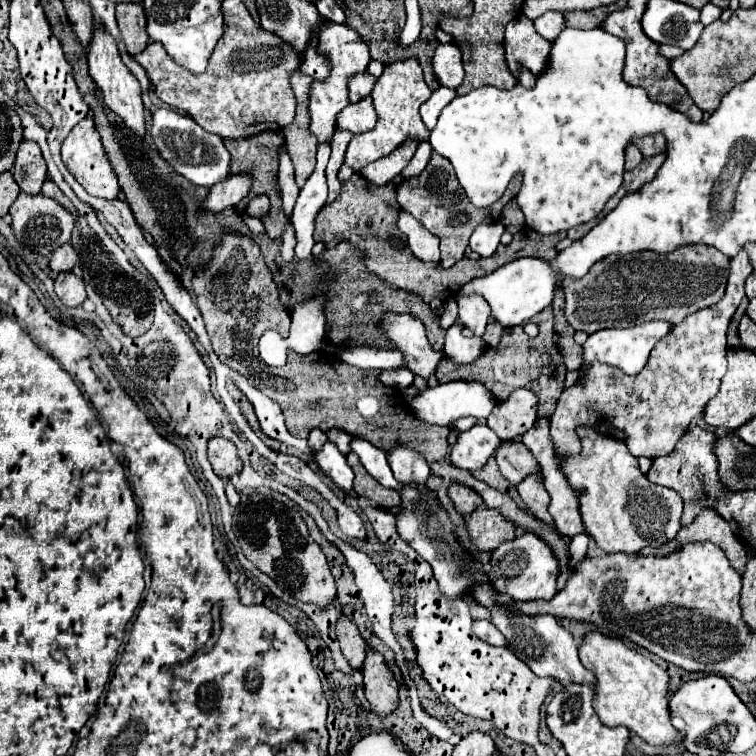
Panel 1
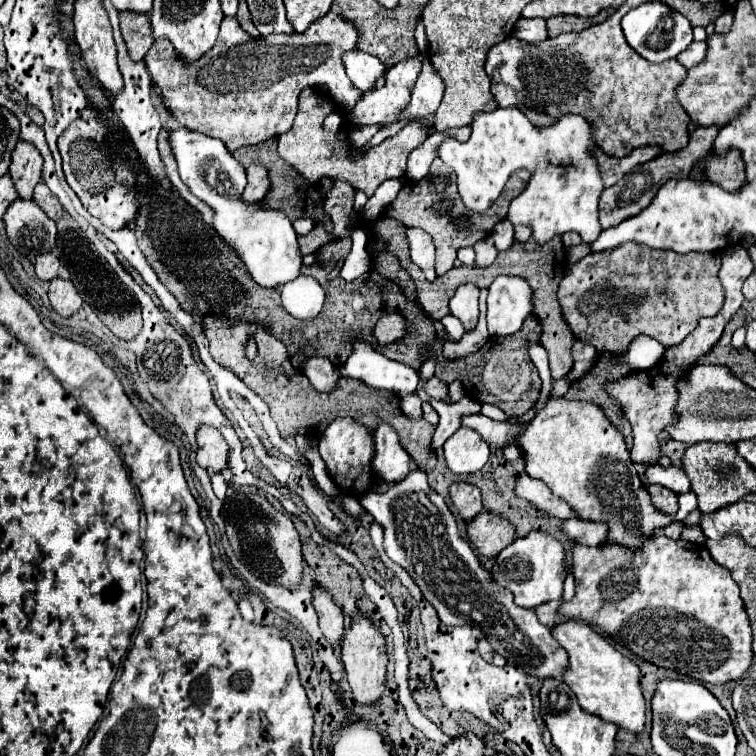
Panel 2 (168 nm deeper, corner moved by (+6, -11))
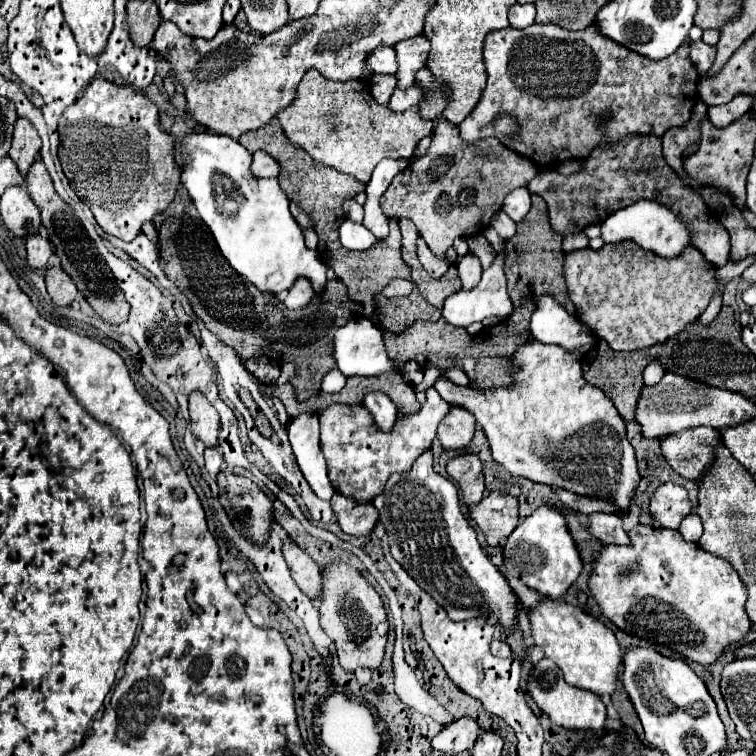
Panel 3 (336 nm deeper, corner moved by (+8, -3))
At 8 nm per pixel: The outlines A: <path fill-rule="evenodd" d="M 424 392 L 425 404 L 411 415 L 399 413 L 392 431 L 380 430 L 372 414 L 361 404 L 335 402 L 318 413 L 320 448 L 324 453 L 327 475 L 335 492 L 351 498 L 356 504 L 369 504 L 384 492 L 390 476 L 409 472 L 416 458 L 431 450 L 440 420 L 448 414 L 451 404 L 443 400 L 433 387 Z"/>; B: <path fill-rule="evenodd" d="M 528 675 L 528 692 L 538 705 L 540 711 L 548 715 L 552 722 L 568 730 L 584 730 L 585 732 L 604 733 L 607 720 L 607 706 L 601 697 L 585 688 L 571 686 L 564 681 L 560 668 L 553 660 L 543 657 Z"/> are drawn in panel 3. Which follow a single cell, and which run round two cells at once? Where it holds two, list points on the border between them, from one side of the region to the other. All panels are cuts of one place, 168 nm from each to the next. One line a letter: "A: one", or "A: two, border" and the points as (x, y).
A: one
B: one

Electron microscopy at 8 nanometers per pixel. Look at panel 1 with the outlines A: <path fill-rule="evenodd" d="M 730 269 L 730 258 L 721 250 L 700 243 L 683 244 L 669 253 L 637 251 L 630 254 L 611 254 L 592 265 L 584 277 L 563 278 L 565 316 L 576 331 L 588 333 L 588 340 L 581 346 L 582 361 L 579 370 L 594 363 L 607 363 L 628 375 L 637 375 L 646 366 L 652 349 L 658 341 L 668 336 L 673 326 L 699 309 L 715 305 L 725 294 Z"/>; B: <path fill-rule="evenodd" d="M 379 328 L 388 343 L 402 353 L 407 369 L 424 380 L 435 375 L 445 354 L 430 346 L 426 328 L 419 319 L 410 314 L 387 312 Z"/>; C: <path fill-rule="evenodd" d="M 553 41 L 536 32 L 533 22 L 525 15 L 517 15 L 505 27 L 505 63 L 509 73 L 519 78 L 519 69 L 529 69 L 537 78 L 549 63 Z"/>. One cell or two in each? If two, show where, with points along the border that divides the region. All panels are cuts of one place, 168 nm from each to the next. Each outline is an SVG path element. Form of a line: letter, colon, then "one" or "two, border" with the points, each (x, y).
A: two, border (672, 326), (665, 320), (654, 320), (635, 324), (631, 327), (601, 328), (588, 335)
B: one
C: one

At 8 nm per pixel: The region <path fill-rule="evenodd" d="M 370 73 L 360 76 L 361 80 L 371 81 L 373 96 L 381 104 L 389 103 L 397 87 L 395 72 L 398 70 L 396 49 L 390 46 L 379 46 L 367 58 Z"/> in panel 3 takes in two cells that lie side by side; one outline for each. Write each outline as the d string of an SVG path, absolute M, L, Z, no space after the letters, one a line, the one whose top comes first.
M379 46L367 58L370 73L360 76L361 80L369 81L371 74L395 75L398 70L396 49L390 46Z
M371 74L371 90L373 96L381 104L389 103L394 89L397 87L395 75Z

